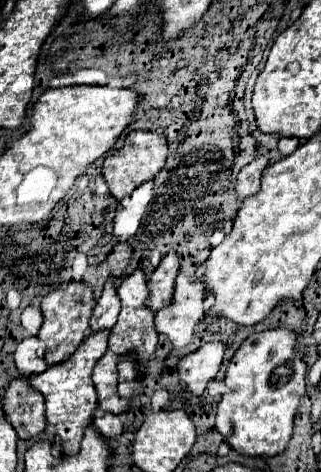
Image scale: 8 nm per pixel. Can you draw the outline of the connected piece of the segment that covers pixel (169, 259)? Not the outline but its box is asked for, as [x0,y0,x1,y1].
[146,252,180,314]

